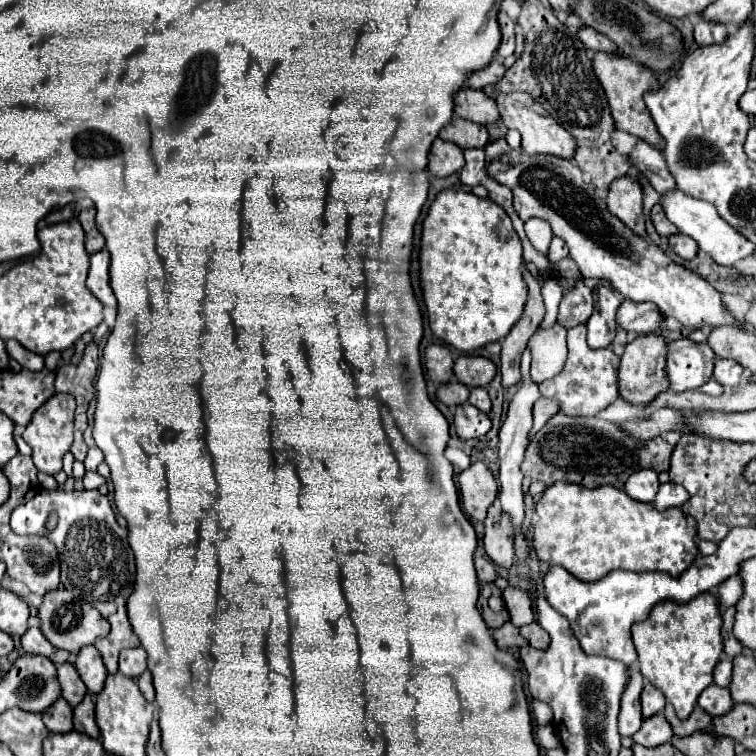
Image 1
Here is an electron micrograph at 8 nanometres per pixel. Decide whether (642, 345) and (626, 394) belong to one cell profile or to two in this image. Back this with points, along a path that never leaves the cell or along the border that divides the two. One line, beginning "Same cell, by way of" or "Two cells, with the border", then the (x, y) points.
Same cell, by way of (623, 391)

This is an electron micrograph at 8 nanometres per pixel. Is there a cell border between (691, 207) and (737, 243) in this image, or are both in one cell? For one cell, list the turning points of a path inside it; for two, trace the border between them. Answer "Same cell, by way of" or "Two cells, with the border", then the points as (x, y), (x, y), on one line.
Same cell, by way of (710, 223)

